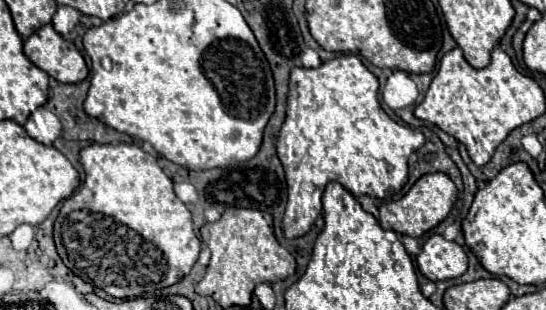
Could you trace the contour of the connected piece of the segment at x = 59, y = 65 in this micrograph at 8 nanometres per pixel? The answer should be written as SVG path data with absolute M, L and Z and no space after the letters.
M53 25L37 29L23 45L25 55L53 79L61 83L79 83L87 77L89 69L79 49L63 39Z

